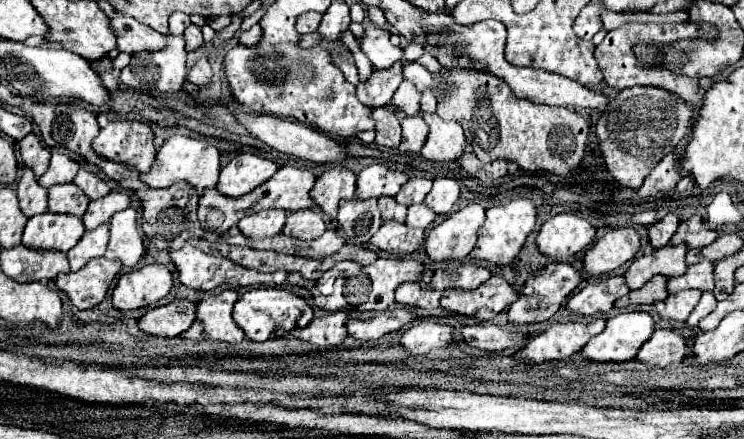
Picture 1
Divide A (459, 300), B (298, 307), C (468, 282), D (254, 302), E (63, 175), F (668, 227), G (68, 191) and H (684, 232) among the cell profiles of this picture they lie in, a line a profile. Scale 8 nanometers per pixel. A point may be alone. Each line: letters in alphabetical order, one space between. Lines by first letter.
A
B D
C
E
F
G
H

